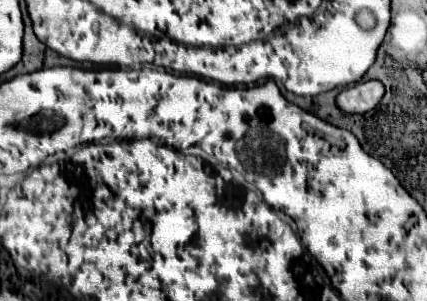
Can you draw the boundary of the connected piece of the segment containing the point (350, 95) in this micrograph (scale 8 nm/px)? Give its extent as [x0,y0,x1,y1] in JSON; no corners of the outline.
[335,81,385,115]

